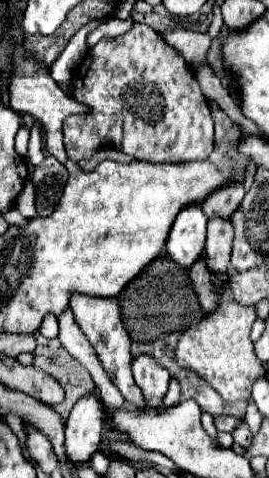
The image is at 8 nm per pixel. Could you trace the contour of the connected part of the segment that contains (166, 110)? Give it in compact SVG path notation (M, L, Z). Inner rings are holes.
M136 22L126 34L100 40L90 48L72 84L72 98L90 108L87 115L64 120L64 144L72 162L90 160L106 144L150 162L204 160L214 148L210 106L192 68L144 22Z

